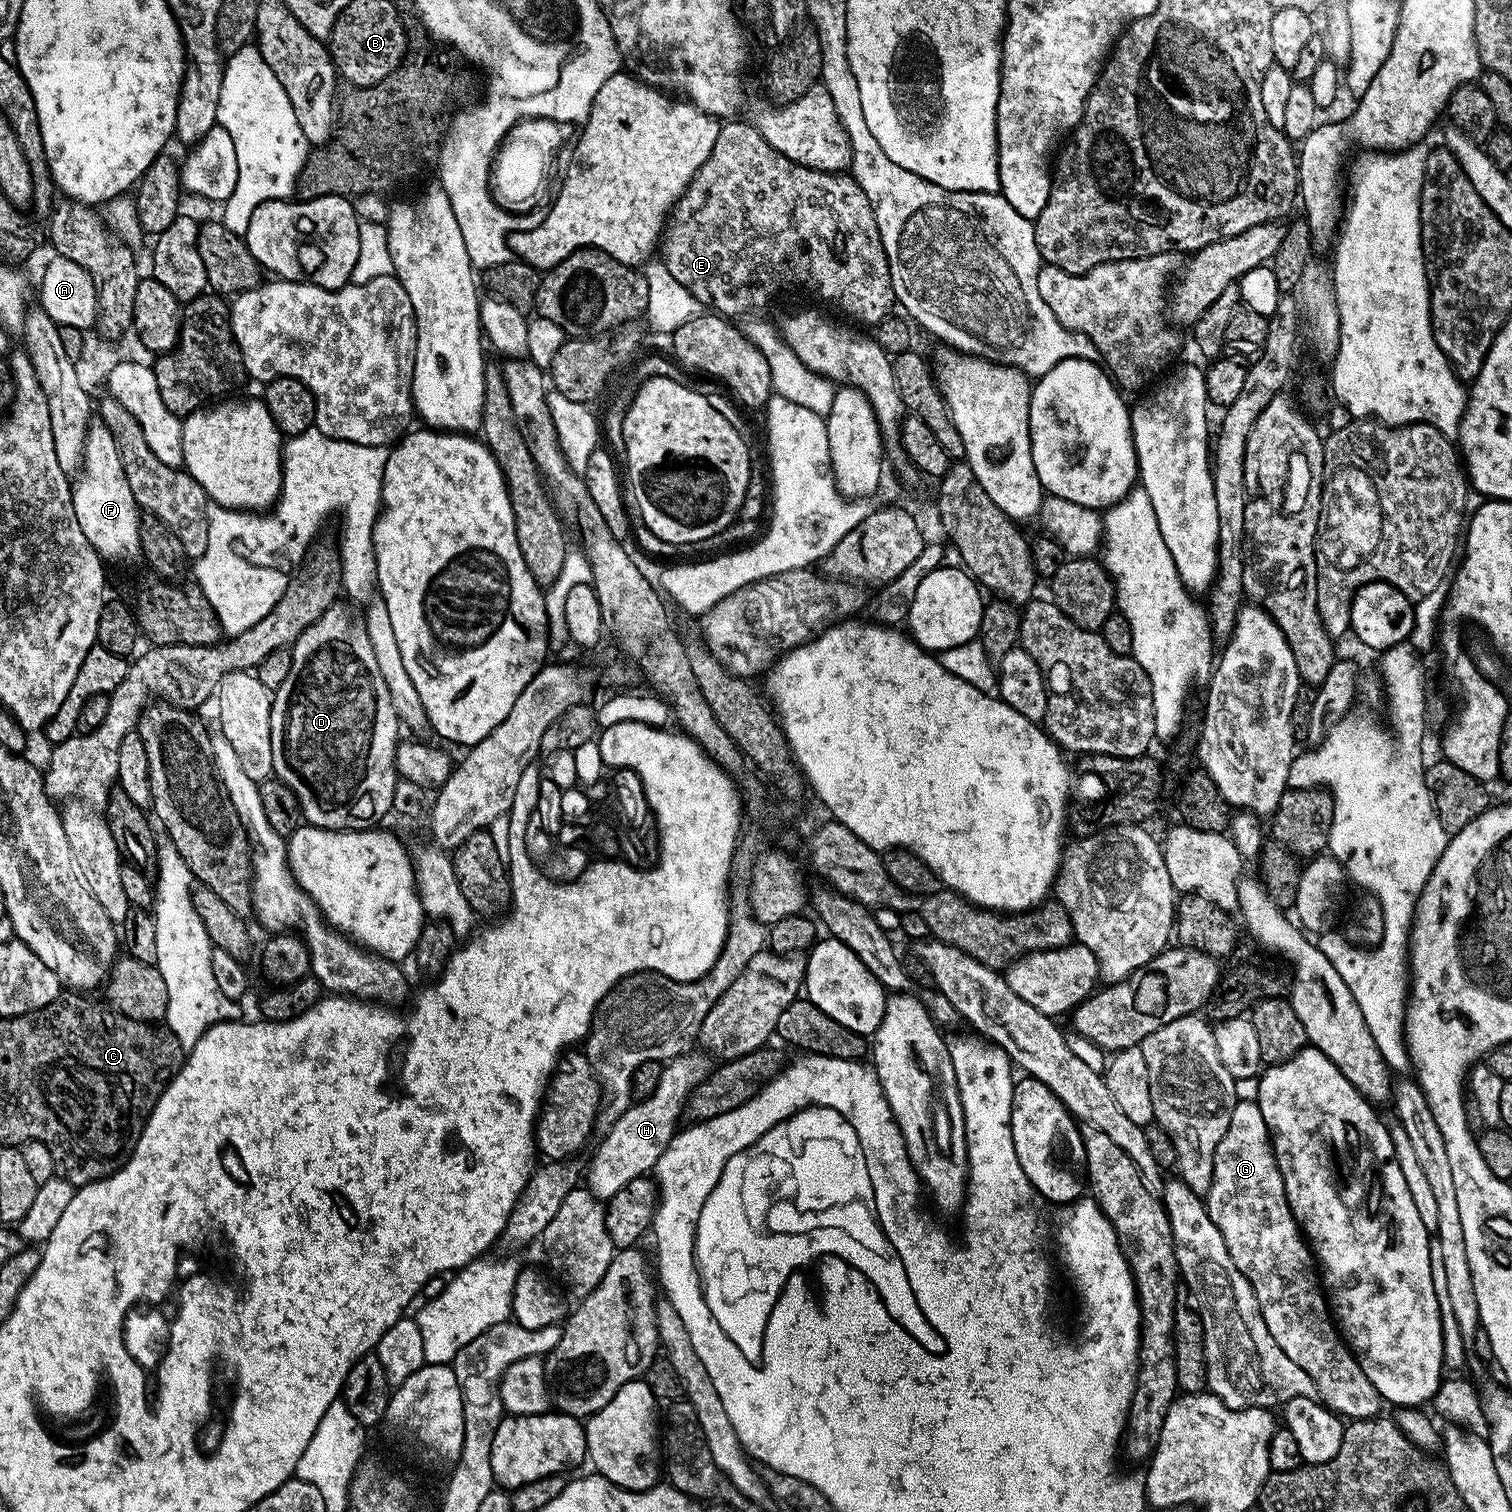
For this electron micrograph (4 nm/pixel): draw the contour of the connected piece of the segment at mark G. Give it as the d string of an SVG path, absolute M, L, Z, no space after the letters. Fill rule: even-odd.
M1240 1098L1236 1101L1230 1126L1226 1126L1226 1134L1222 1134L1218 1150L1214 1150L1214 1170L1206 1203L1208 1216L1214 1226L1218 1226L1226 1242L1226 1250L1230 1250L1230 1258L1234 1258L1234 1266L1238 1266L1238 1270L1242 1270L1250 1282L1260 1303L1266 1330L1274 1334L1274 1342L1282 1346L1282 1354L1286 1354L1294 1366L1302 1366L1302 1370L1310 1374L1319 1399L1333 1412L1349 1421L1373 1419L1381 1411L1380 1395L1378 1390L1374 1390L1370 1378L1362 1374L1362 1366L1352 1355L1351 1348L1344 1343L1330 1315L1328 1301L1322 1291L1322 1280L1314 1267L1314 1253L1288 1205L1284 1179L1276 1161L1276 1153L1272 1151L1272 1138L1268 1135L1266 1118L1262 1118L1262 1110L1256 1105L1255 1099Z

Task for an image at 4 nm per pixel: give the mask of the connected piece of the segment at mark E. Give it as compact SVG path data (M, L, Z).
M732 118L721 123L718 142L714 142L714 150L710 150L710 158L702 164L698 174L694 176L688 189L685 190L682 198L670 213L670 219L666 224L666 235L662 240L662 259L664 265L698 298L698 302L704 304L705 309L719 314L725 318L748 318L753 314L760 314L764 307L775 298L779 292L784 292L787 288L800 288L805 284L816 296L821 296L824 300L829 300L836 308L841 308L852 320L861 320L868 326L875 326L882 322L882 318L893 315L894 305L897 303L894 294L894 286L890 278L890 266L886 258L886 250L880 245L880 231L878 222L874 218L874 210L870 206L870 198L858 186L858 182L848 174L837 174L835 172L819 172L813 168L802 166L786 154L778 154L762 134L754 130L751 123L743 124L740 118Z

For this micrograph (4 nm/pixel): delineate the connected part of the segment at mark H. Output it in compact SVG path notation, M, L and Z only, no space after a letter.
M696 1050L675 1056L664 1064L662 1079L658 1081L654 1094L650 1094L650 1098L632 1103L626 1114L622 1114L622 1118L614 1122L612 1129L603 1133L601 1140L604 1141L597 1146L596 1153L592 1156L592 1165L586 1168L586 1186L599 1200L606 1202L611 1196L618 1194L618 1190L622 1190L626 1182L630 1182L635 1176L649 1175L659 1165L662 1150L670 1146L673 1136L681 1127L688 1095L707 1078L709 1071L710 1064Z

